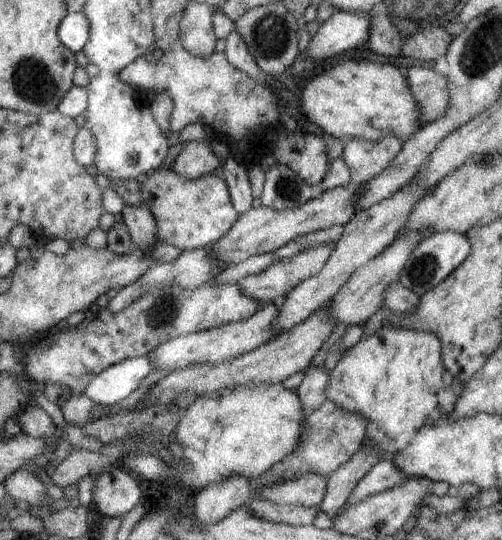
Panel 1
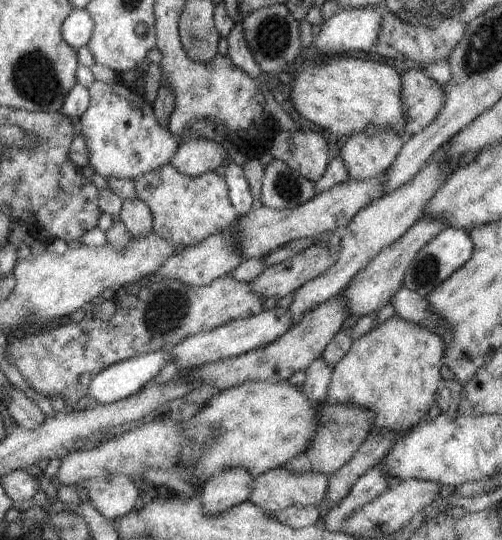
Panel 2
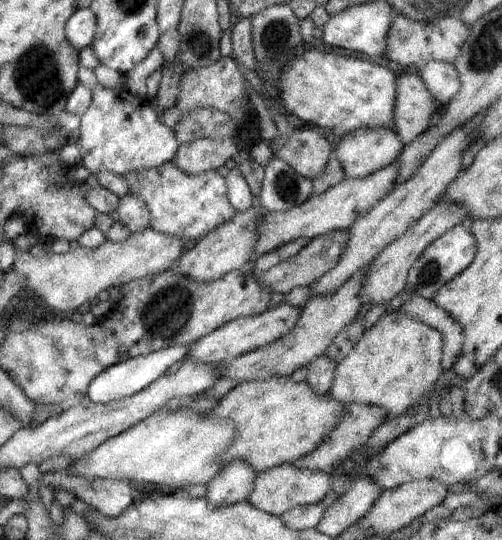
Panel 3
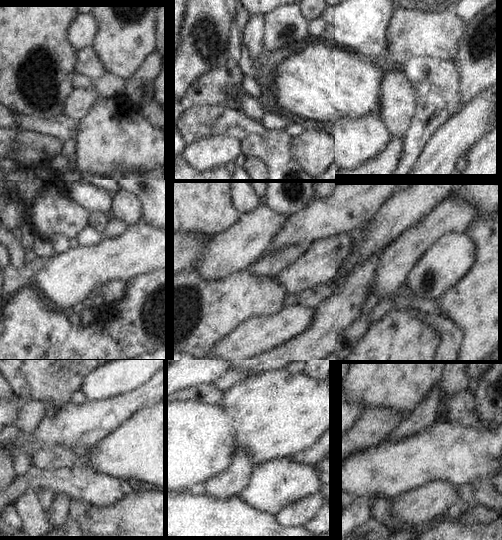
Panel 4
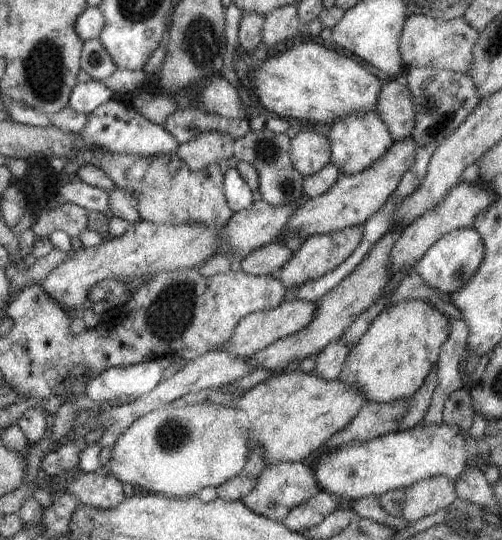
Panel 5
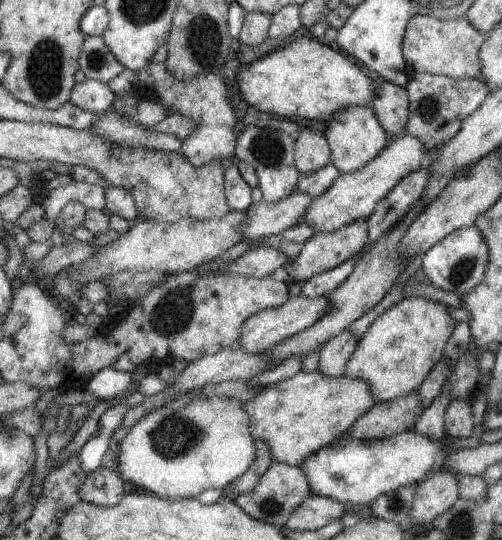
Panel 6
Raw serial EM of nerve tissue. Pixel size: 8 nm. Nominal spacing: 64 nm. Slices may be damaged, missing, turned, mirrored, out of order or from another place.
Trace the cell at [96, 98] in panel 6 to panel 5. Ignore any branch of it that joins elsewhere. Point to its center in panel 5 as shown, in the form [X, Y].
[86, 96]

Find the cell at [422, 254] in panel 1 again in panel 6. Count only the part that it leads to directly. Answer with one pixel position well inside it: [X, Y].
[458, 263]

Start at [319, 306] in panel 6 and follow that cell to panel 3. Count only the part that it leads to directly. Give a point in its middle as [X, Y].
[248, 333]

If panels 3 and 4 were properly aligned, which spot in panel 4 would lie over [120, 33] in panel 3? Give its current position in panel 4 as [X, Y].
[116, 39]

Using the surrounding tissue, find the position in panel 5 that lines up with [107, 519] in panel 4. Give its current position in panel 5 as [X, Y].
[112, 523]

